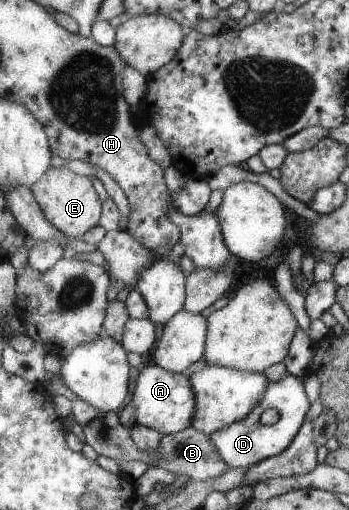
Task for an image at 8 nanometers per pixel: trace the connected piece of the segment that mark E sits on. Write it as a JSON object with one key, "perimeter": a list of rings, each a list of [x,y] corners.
{"perimeter":[[[50,167],[47,173],[31,188],[36,200],[44,209],[46,218],[70,238],[82,237],[90,228],[101,224],[103,200],[90,177],[72,172],[68,167]]]}

